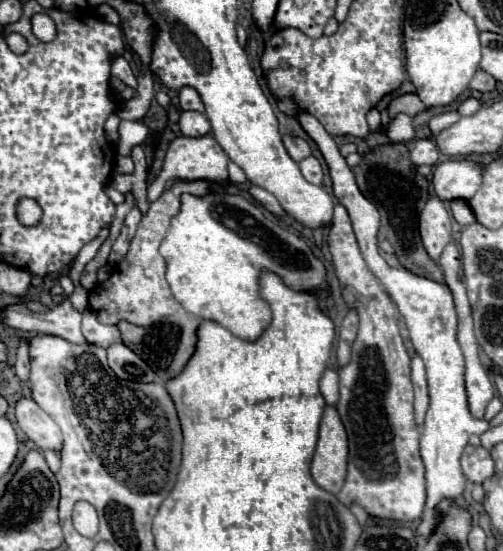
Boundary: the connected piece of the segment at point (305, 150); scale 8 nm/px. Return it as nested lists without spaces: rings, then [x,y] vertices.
[[[284,136],[284,146],[286,146],[288,154],[292,156],[292,160],[296,160],[296,162],[300,162],[312,154],[310,144],[302,138],[296,138],[296,136]]]

